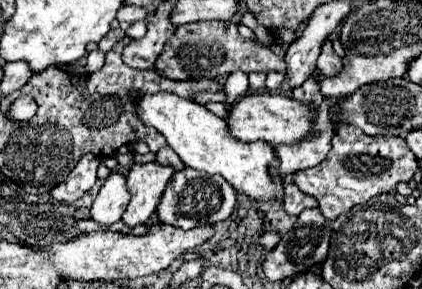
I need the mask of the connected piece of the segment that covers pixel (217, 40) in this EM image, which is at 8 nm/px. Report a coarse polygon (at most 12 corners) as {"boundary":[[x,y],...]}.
{"boundary":[[233,21],[177,27],[155,63],[167,79],[285,73]]}

